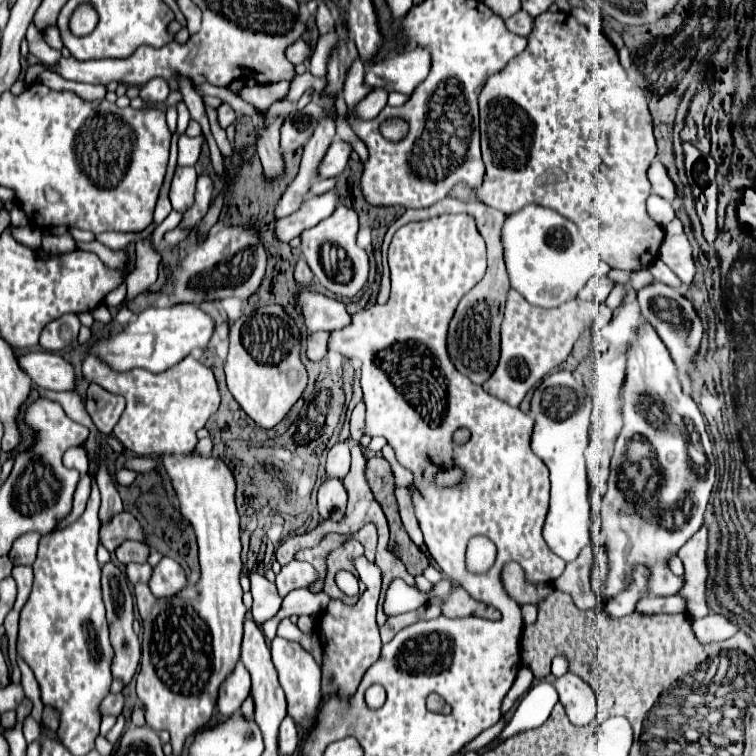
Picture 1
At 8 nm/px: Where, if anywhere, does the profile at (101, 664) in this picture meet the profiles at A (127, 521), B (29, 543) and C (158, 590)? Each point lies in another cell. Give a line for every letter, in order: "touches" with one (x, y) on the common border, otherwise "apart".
A: touches (98, 534)
B: touches (36, 551)
C: apart

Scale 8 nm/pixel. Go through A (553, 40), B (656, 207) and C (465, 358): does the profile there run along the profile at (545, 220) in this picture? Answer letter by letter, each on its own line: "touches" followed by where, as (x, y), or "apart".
A: touches (543, 206)
B: apart
C: touches (504, 265)

